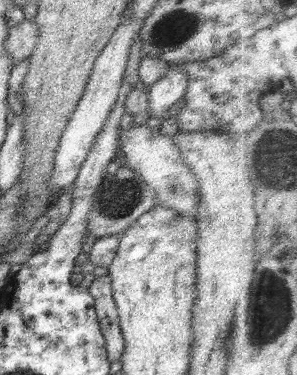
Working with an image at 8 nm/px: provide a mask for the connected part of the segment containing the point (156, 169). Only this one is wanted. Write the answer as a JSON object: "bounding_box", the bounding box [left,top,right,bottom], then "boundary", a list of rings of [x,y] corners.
{"bounding_box":[118,124,199,215],"boundary":[[[133,124],[128,130],[120,130],[118,140],[122,154],[126,156],[125,164],[155,190],[156,204],[175,210],[179,215],[196,214],[199,182],[172,137],[161,134],[160,127]]]}

